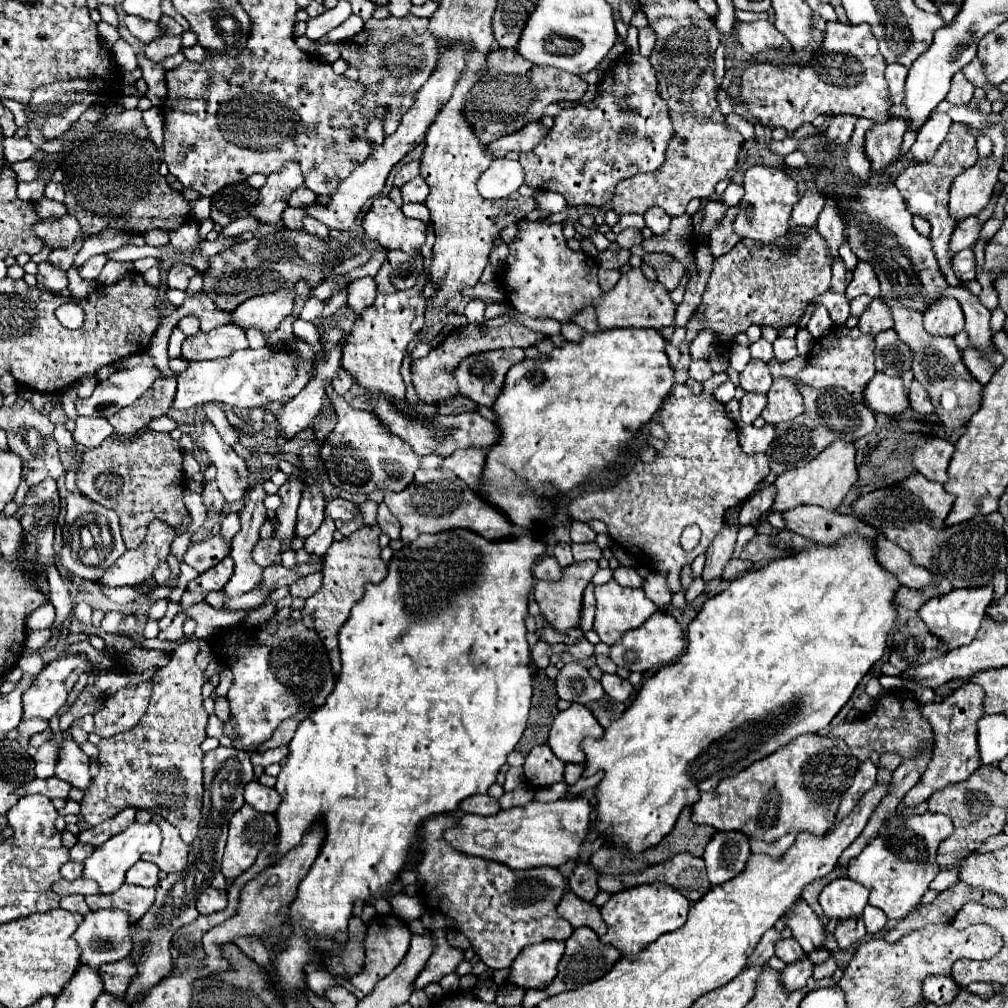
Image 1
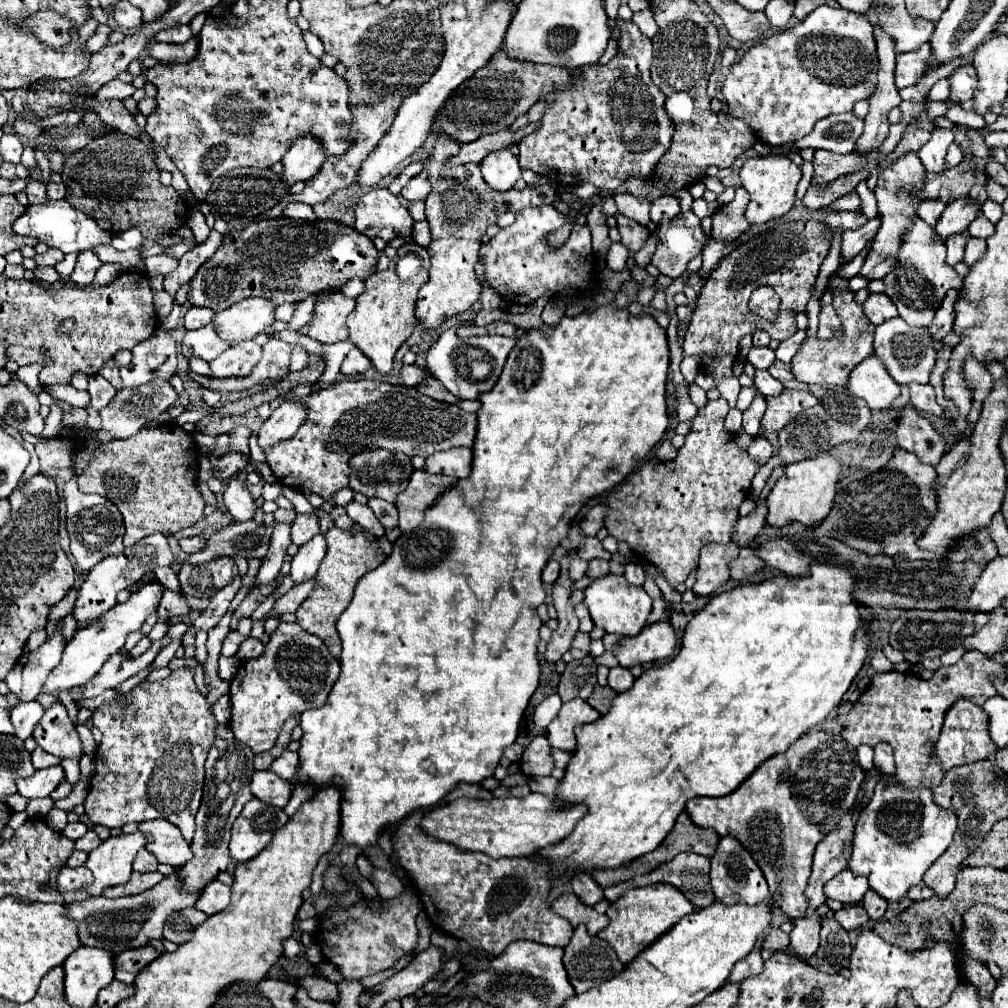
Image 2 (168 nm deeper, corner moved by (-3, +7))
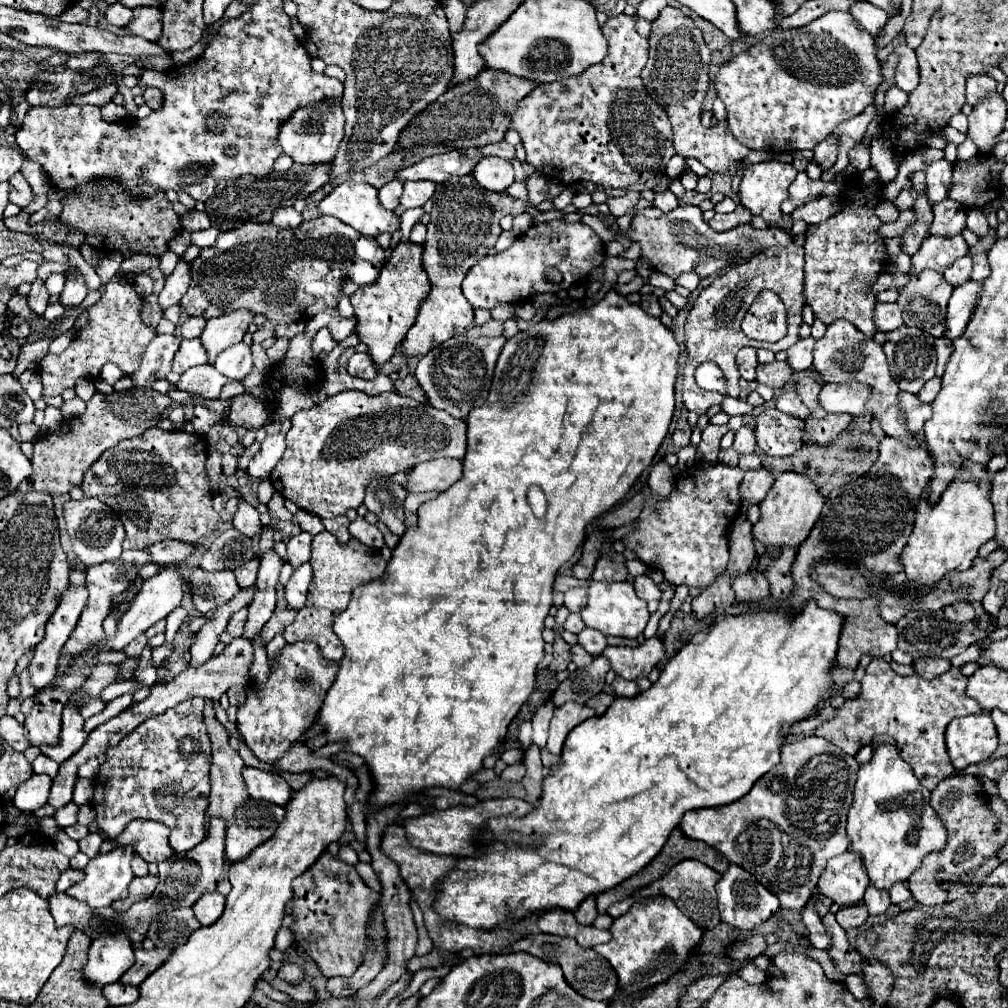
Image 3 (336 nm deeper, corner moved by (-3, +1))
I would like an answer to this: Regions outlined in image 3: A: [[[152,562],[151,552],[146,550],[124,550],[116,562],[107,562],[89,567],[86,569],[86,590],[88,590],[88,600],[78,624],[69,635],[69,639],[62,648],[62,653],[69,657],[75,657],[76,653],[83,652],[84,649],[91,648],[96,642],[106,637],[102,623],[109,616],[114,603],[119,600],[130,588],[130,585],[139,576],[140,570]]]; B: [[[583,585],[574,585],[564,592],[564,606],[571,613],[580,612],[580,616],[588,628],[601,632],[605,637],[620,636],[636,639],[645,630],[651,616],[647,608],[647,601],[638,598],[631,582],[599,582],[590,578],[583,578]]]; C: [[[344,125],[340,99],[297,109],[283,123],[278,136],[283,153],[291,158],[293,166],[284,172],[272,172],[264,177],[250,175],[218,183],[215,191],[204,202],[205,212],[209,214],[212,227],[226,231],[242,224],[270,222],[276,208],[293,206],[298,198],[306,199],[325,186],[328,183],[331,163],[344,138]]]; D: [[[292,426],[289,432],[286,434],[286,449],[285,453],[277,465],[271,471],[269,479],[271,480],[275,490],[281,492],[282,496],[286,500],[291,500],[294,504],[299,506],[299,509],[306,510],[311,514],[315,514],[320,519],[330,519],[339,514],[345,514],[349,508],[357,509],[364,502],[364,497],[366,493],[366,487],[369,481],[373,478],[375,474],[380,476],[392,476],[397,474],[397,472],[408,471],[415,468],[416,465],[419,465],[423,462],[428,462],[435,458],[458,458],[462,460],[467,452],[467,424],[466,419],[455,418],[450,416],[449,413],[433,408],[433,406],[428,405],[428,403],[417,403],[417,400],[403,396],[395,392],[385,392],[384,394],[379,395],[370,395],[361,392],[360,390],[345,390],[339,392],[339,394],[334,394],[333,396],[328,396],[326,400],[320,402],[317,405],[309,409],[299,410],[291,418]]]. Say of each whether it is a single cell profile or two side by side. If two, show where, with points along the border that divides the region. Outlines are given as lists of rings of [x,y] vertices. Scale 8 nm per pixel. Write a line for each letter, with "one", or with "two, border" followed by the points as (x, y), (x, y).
A: one
B: two, border (591, 580), (587, 590), (586, 604), (580, 611)
C: two, border (293, 163), (296, 162), (305, 166), (330, 163)
D: one

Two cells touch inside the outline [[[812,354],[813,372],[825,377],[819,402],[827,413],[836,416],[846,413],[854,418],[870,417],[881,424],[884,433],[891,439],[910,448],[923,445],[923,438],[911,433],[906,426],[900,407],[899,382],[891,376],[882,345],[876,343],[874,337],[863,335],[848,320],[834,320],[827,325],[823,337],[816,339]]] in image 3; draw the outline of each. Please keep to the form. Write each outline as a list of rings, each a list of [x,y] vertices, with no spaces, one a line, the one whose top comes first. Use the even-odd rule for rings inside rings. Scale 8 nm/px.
[[[834,320],[827,325],[823,337],[816,339],[812,354],[812,370],[822,374],[826,383],[844,383],[849,379],[854,379],[869,384],[873,390],[873,396],[868,401],[868,408],[872,413],[871,419],[875,419],[881,424],[886,436],[906,444],[910,448],[923,445],[923,438],[911,433],[906,426],[906,419],[904,419],[900,407],[899,382],[891,376],[882,345],[876,343],[874,337],[863,335],[863,332],[857,330],[848,320]]]
[[[849,379],[844,383],[822,383],[819,402],[827,413],[850,414],[851,417],[872,417],[868,401],[873,396],[869,384]]]

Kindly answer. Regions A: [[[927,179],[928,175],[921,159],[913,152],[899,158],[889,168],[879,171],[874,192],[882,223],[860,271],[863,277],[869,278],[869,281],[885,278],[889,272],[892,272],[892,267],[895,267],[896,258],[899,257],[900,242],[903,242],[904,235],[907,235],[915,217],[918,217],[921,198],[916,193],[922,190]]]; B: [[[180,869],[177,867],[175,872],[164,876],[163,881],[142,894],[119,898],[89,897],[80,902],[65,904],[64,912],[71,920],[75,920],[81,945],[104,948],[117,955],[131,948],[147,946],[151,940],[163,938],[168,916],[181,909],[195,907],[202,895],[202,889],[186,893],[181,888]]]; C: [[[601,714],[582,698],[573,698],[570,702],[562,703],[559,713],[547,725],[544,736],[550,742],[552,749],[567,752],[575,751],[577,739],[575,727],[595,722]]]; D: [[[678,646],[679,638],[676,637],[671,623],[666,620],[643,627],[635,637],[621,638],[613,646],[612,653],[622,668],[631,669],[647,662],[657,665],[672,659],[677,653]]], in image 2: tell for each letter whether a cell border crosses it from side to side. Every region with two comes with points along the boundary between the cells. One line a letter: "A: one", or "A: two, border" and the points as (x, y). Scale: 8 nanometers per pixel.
A: one
B: one
C: one
D: one

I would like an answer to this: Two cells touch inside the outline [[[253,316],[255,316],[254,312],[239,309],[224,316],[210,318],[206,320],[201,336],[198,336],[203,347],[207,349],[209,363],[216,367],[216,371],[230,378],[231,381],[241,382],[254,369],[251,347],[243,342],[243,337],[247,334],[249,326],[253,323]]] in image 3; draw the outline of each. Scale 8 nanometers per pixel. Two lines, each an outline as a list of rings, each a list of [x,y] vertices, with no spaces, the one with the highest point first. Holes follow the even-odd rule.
[[[239,309],[224,316],[206,320],[205,328],[199,337],[207,349],[209,363],[214,365],[217,355],[226,348],[240,344],[253,323],[254,312]]]
[[[243,341],[240,344],[226,348],[224,352],[217,355],[214,361],[216,371],[230,378],[231,381],[241,382],[254,369],[251,352],[251,347],[244,344]]]

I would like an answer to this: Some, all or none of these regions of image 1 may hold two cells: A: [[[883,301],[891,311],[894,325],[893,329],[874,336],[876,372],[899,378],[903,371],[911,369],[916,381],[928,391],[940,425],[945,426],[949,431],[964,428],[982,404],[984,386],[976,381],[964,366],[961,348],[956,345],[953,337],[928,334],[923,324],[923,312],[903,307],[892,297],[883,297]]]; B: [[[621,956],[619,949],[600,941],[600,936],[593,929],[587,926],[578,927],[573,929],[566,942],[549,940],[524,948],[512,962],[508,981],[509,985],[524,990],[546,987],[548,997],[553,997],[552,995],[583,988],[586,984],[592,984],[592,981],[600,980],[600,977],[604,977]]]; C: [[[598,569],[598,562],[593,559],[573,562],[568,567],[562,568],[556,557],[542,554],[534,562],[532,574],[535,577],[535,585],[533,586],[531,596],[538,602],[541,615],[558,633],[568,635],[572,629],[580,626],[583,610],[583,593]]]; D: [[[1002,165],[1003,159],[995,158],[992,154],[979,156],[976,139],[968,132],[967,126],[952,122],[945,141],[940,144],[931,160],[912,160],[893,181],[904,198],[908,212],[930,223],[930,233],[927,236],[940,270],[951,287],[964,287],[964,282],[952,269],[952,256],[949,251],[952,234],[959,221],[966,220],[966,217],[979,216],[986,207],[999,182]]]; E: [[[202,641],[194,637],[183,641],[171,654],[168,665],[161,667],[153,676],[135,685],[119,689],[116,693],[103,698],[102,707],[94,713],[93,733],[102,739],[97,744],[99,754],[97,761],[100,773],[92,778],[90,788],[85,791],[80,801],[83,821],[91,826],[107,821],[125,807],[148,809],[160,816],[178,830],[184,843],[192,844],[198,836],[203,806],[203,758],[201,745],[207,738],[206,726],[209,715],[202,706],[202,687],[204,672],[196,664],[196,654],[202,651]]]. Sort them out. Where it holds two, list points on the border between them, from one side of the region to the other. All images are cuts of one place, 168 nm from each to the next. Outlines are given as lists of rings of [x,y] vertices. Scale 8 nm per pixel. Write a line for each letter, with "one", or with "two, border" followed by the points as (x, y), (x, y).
A: two, border (892, 330), (910, 350), (911, 368)
B: two, border (565, 942), (564, 952), (557, 962), (556, 974), (546, 987)
C: two, border (562, 568), (560, 577), (556, 580), (535, 580)
D: two, border (979, 156), (973, 164), (965, 168), (953, 179), (948, 189), (948, 211), (957, 222)
E: two, border (153, 679), (148, 704), (137, 723), (126, 732), (102, 738)

